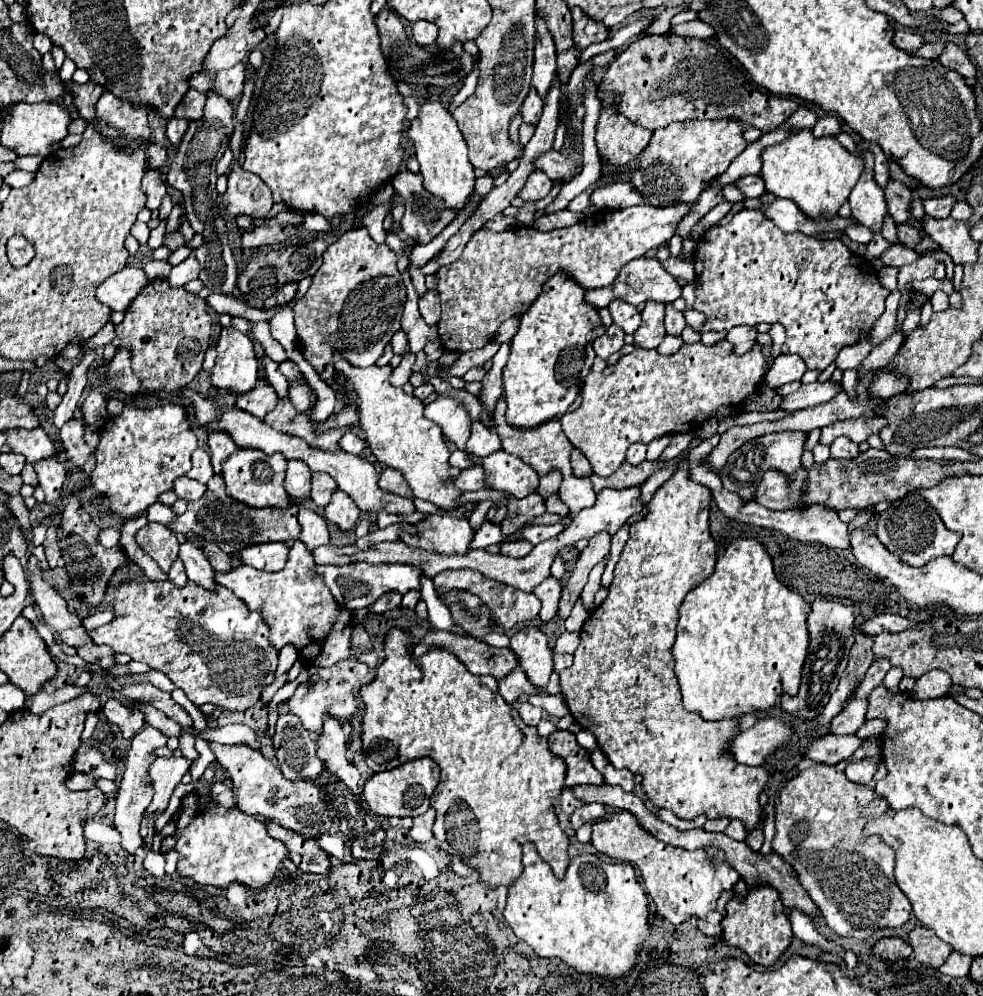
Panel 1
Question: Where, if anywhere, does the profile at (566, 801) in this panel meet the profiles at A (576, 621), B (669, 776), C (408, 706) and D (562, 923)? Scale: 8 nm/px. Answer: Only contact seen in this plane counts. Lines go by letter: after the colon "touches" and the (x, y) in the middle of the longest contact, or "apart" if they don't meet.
A: apart
B: apart
C: touches (556, 813)
D: apart

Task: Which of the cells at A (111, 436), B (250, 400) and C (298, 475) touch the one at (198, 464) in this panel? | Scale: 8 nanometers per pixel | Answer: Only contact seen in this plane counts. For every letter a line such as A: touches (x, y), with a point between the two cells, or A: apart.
A: touches (191, 462)
B: apart
C: apart

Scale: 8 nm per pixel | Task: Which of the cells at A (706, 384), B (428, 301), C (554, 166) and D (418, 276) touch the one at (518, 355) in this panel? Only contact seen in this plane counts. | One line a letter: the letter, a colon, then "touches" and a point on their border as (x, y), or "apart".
A: touches (579, 398)
B: apart
C: apart
D: apart

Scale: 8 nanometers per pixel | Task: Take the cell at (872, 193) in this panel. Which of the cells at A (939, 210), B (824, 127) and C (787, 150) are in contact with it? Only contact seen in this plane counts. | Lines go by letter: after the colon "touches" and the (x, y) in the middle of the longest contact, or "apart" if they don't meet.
A: apart
B: apart
C: touches (858, 177)

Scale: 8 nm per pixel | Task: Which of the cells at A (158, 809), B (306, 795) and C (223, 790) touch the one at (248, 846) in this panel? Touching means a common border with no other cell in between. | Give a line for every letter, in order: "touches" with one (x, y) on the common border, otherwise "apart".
A: apart
B: touches (251, 814)
C: touches (223, 805)

